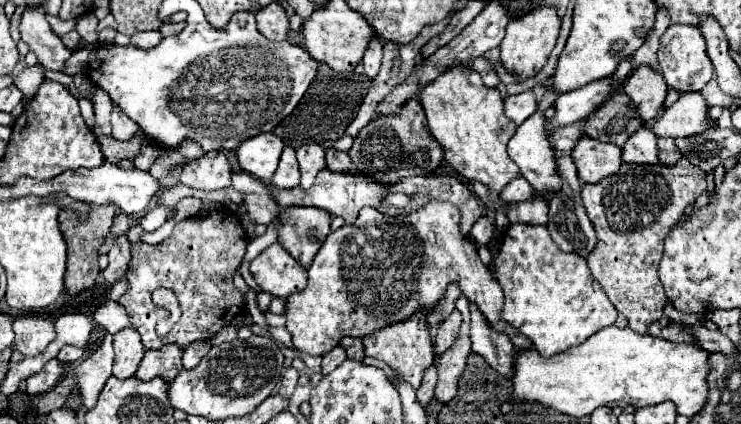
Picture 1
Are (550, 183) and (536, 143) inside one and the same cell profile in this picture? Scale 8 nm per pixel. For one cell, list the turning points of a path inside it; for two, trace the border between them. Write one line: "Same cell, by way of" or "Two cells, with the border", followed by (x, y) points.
Same cell, by way of (548, 181)

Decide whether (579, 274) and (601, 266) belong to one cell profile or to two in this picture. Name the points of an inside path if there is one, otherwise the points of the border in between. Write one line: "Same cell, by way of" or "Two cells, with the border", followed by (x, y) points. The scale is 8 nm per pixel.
Two cells, with the border (586, 258), (592, 276), (604, 288), (610, 302), (613, 302), (614, 308), (619, 313)

